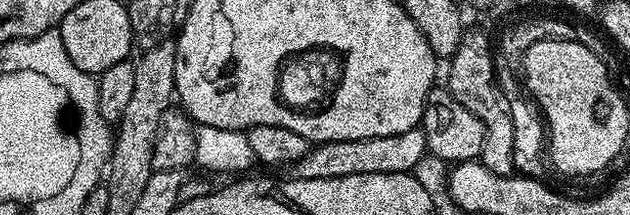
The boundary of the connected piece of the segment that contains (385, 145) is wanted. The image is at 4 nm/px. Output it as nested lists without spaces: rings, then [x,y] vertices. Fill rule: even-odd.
[[[423,126],[406,129],[406,133],[394,133],[390,137],[366,137],[358,141],[334,141],[318,143],[309,150],[302,161],[292,164],[293,179],[341,179],[358,173],[402,173],[415,172],[418,161],[428,154],[426,133]]]

